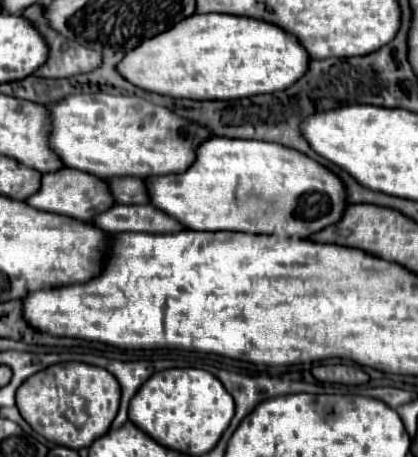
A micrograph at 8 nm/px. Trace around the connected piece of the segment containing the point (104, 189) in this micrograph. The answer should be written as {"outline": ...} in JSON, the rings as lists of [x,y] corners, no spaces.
{"outline":[[[60,169],[56,173],[44,173],[42,177],[42,189],[32,195],[28,201],[28,205],[42,209],[42,211],[50,211],[50,213],[60,213],[60,215],[68,215],[80,221],[92,221],[96,215],[108,211],[108,207],[114,207],[116,201],[112,199],[112,193],[108,191],[108,183],[104,179],[96,179],[96,175],[88,175],[84,171],[76,171],[76,169]]]}

